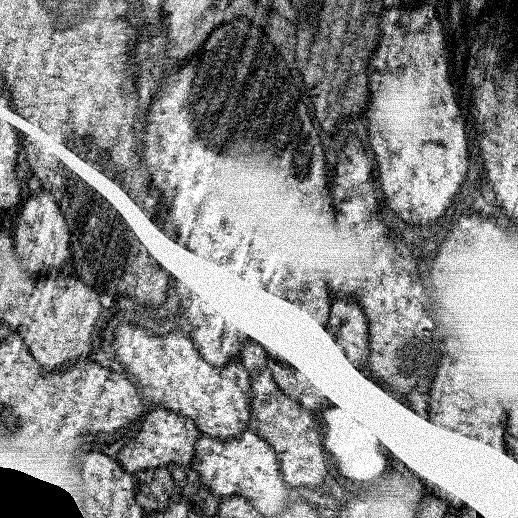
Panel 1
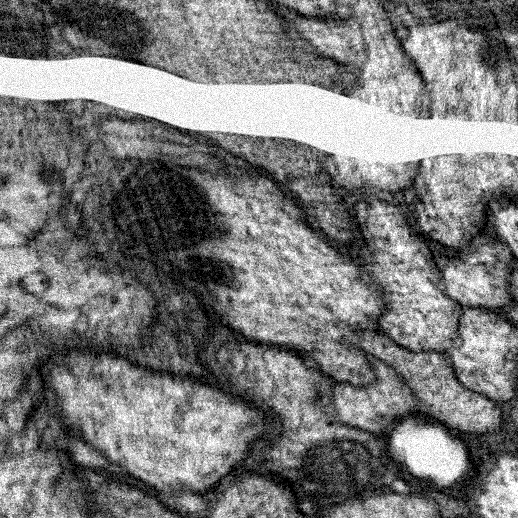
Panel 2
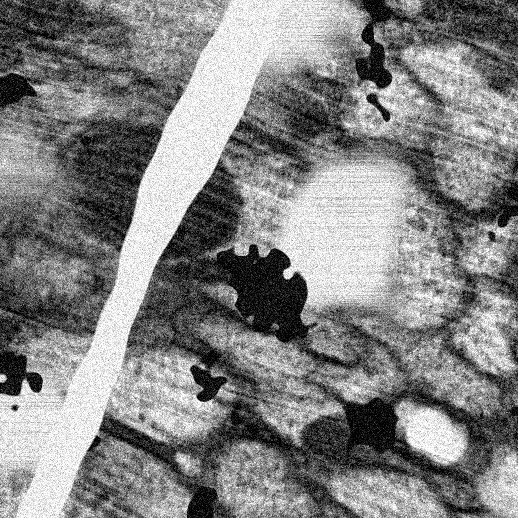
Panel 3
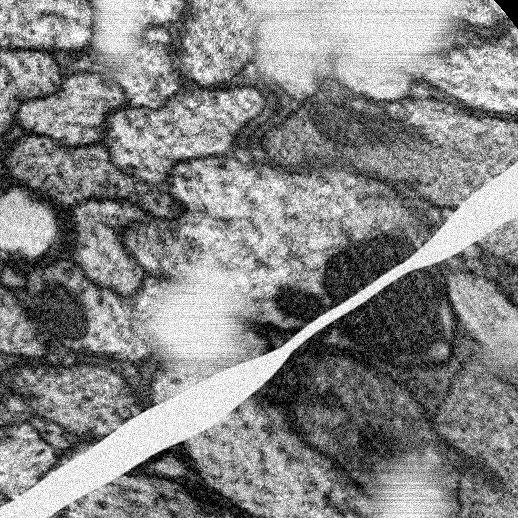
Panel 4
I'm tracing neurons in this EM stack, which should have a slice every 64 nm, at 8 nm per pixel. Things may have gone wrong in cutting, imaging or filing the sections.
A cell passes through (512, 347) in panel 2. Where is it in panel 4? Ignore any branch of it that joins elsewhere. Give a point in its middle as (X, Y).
(74, 115)

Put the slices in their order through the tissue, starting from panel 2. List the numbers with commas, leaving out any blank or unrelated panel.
2, 3, 4, 1

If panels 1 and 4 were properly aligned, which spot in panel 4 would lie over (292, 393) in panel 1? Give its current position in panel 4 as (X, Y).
(110, 213)

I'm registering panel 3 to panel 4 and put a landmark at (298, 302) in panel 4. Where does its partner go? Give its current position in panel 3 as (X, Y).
(207, 270)

